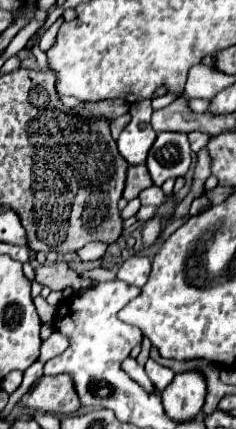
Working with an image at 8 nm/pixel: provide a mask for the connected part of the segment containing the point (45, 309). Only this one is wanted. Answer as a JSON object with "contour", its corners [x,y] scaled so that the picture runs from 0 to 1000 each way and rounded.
{"contour":[[[153,692],[153,697],[144,697],[144,711],[153,711],[153,723],[174,753],[229,751],[229,739],[237,739],[246,725],[242,713],[229,716],[208,706],[195,706],[195,697],[178,697],[178,692]]]}

